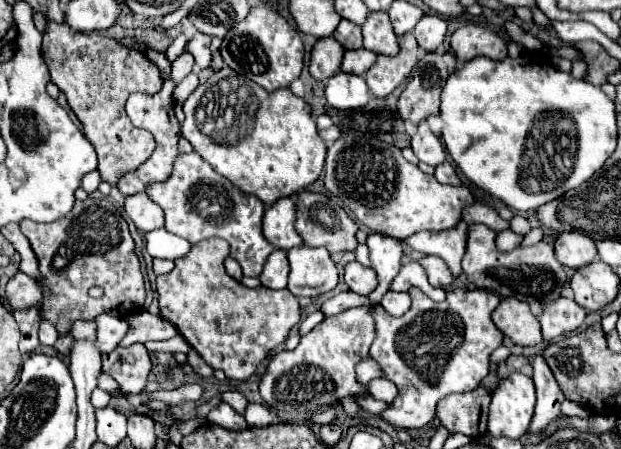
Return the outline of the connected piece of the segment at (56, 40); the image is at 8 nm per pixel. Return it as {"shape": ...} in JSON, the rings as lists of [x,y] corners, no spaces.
{"shape":[[[47,20],[43,32],[43,60],[49,66],[51,82],[67,96],[67,102],[83,124],[87,140],[99,158],[99,174],[111,186],[119,178],[139,168],[155,150],[155,140],[147,130],[139,130],[125,116],[125,102],[131,92],[155,94],[161,90],[161,70],[137,50],[127,50],[115,40],[97,32],[73,32],[69,26]]]}

